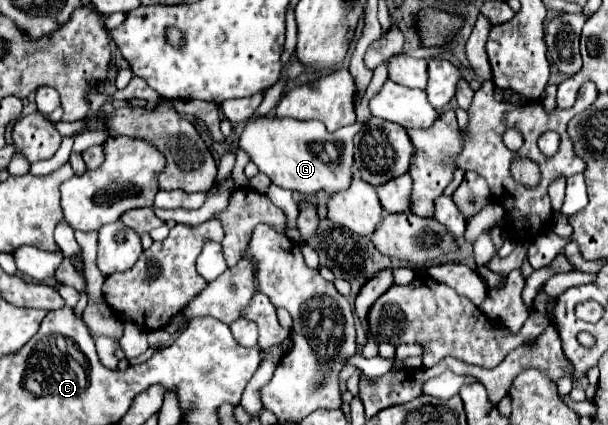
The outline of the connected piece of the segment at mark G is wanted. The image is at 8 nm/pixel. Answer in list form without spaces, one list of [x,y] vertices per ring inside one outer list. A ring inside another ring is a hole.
[[[251,116],[245,122],[243,134],[239,138],[239,148],[251,158],[253,164],[257,164],[259,172],[267,174],[271,182],[281,188],[289,188],[301,194],[315,194],[317,190],[335,194],[349,186],[353,164],[353,136],[361,128],[363,124],[355,122],[331,134],[317,120],[297,122],[293,118],[279,116]]]

